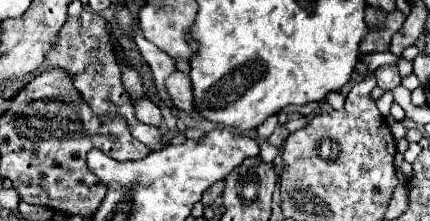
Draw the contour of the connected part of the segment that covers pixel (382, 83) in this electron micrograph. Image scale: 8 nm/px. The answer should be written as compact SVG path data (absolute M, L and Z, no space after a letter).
M381 65L375 71L375 77L377 77L377 87L383 91L395 89L401 83L401 75L395 65Z

